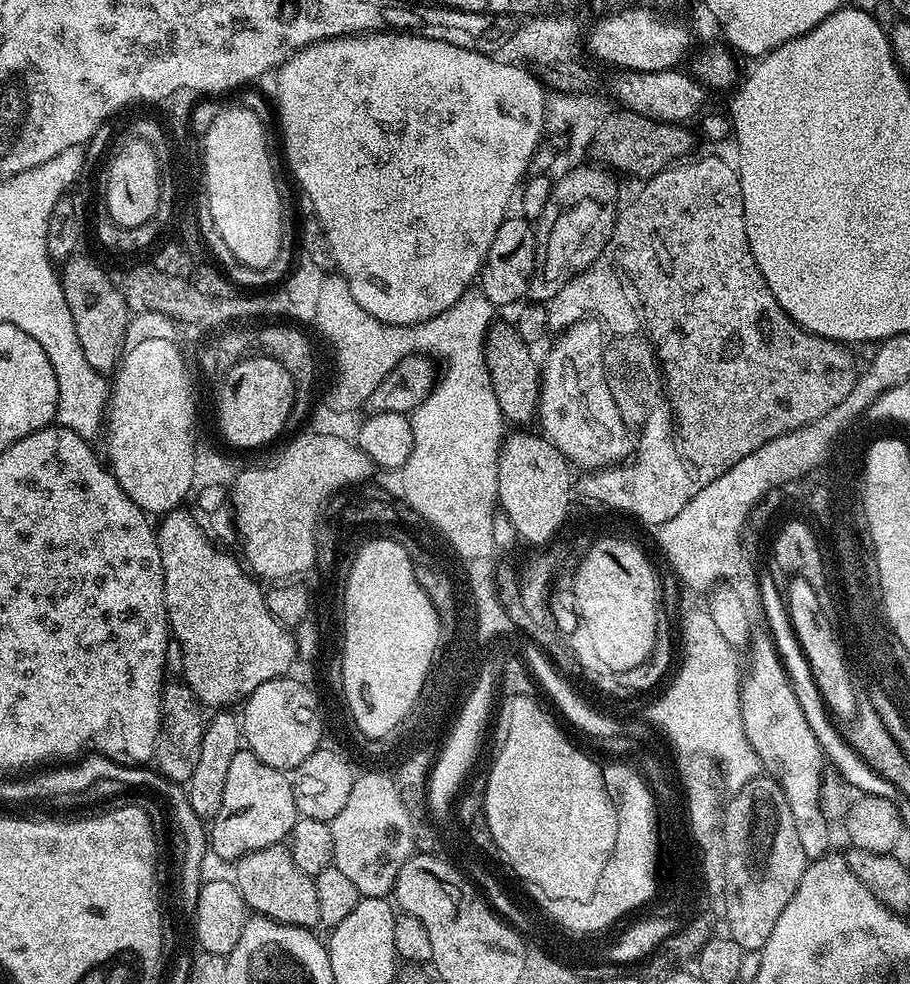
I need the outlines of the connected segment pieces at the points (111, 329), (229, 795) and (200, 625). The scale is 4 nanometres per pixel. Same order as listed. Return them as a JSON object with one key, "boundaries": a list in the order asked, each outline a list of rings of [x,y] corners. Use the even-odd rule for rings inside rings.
{"boundaries":[[[[73,254],[63,261],[59,273],[60,285],[66,298],[66,306],[70,306],[70,318],[74,318],[74,330],[78,334],[78,342],[86,354],[86,362],[95,372],[115,373],[120,366],[119,355],[122,351],[123,339],[126,335],[126,317],[123,304],[109,283],[112,278],[103,272],[88,256]]],[[[247,750],[234,754],[226,773],[222,806],[210,821],[210,852],[220,860],[235,862],[254,850],[287,841],[298,819],[291,775],[285,769],[266,766],[262,758]]],[[[191,511],[169,512],[161,520],[164,521],[158,524],[155,534],[162,554],[164,601],[171,639],[182,650],[183,683],[190,686],[205,709],[224,710],[239,705],[248,698],[244,693],[244,628],[260,628],[262,604],[266,604],[265,589],[237,557],[236,561],[230,553],[220,549],[223,547],[215,546],[205,536]]]]}

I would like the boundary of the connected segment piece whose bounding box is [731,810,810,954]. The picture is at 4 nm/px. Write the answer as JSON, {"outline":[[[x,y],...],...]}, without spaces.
{"outline":[[[781,810],[780,836],[776,836],[776,853],[772,856],[772,876],[768,876],[772,884],[764,884],[764,888],[756,888],[756,892],[760,892],[756,900],[740,900],[744,908],[740,908],[740,904],[733,904],[731,924],[734,942],[738,942],[738,946],[742,946],[745,953],[759,953],[762,943],[766,938],[770,938],[778,917],[782,915],[782,910],[786,910],[786,902],[794,898],[794,890],[798,890],[798,882],[802,882],[802,874],[809,863],[810,858],[802,850],[802,842],[798,842],[797,813]]]}

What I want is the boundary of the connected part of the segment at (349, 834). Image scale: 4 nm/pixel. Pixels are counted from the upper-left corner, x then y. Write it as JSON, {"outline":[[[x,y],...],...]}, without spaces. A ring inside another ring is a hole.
{"outline":[[[370,776],[357,784],[352,798],[341,812],[340,819],[331,825],[334,834],[334,858],[332,863],[342,874],[350,877],[350,882],[358,886],[361,897],[383,896],[387,897],[396,887],[398,870],[411,858],[414,838],[409,836],[408,817],[396,799],[395,789],[384,777]]]}

